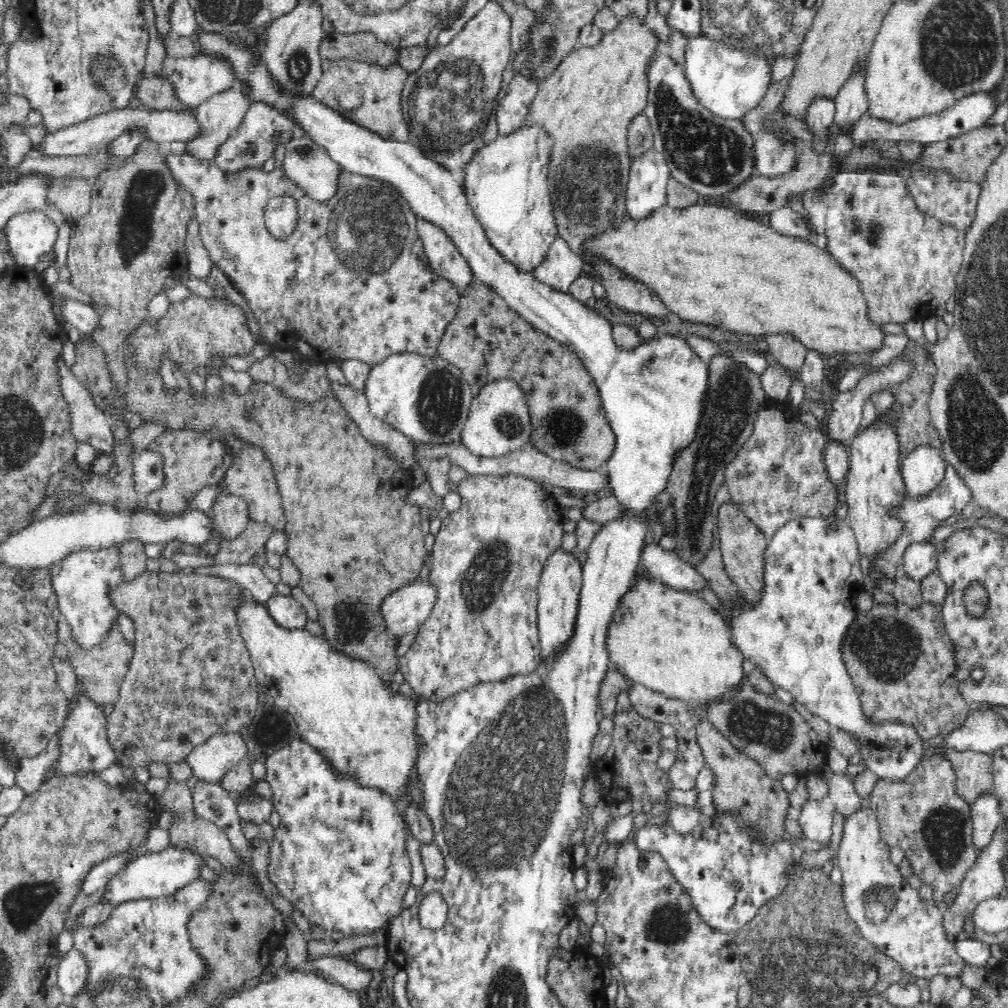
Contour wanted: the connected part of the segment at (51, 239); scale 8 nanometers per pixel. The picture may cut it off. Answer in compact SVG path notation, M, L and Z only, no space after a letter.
M26 210L14 214L4 224L2 233L8 248L16 256L16 266L32 268L44 254L53 250L58 228L44 210Z

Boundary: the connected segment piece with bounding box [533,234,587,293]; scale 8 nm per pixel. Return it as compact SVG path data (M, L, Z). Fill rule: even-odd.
M557 234L533 278L556 291L569 293L573 282L584 276L586 271L585 262L582 262L581 258L572 252L568 243Z

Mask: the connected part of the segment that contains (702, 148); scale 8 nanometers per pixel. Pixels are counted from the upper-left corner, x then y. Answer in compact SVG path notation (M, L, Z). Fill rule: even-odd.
M665 49L656 50L651 58L644 113L653 130L653 148L665 158L671 176L698 192L704 201L713 201L756 175L752 163L755 138L744 129L744 122L720 118L698 102L683 66L676 63Z

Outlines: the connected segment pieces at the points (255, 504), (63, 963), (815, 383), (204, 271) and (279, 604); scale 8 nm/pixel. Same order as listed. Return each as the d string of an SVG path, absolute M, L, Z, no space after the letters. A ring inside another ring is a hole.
M246 445L237 453L230 452L233 455L233 463L225 472L225 477L220 480L221 484L226 485L227 492L236 494L238 497L244 498L248 503L248 518L256 522L266 522L272 526L273 530L284 530L286 524L286 515L284 515L283 504L281 503L281 494L277 486L274 469L270 459L264 455L264 450L258 449L254 445Z
M74 948L64 953L57 964L57 985L66 1000L76 997L85 989L88 976L86 966L86 959Z
M807 351L804 364L798 373L806 400L810 400L818 406L822 402L822 384L827 375L826 369L824 369L824 358L816 351Z
M195 217L189 220L185 247L190 275L208 283L214 263L211 260L208 249L204 246L203 240L200 238L199 226Z
M274 594L265 606L269 616L286 629L304 629L309 620L304 607L291 595Z

